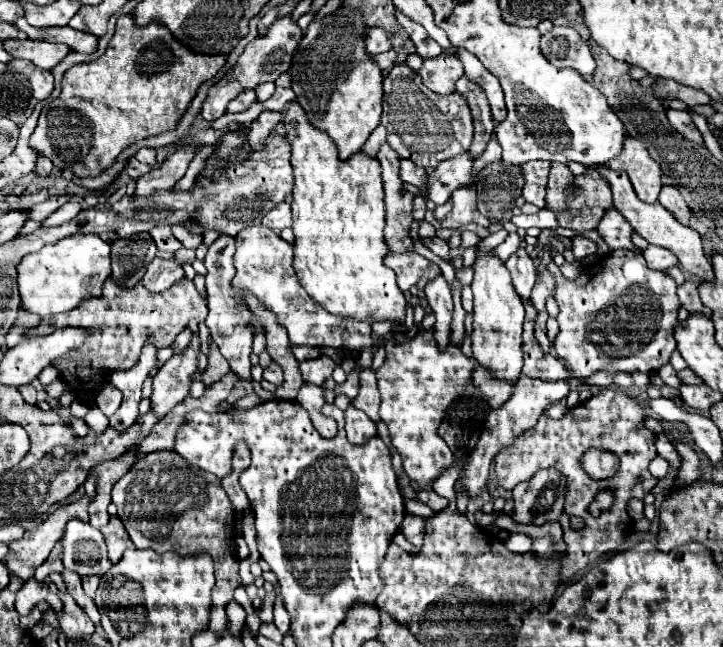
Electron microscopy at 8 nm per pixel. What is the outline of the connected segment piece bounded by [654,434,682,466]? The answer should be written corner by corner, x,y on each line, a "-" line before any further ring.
658,434
658,436
654,436
654,446
656,446
656,452
658,452
658,456
666,458
666,460
668,460
672,466
680,466
682,458
680,458
680,454
674,450
674,446
668,442
668,438
666,438
664,434

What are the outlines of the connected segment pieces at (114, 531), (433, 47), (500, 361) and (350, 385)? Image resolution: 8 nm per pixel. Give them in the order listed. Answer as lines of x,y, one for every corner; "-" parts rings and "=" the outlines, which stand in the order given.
118,516
110,518
110,522
102,528
102,534
104,534
104,540
108,544
110,560
114,564
120,562
120,558
122,558
122,554
124,554
126,548
134,548
134,544
128,538
128,532
126,532
124,524
118,520
=
396,10
396,14
398,14
398,22
402,24
402,28
410,34
410,40
414,42
418,56
422,56
422,58
434,58
434,56
442,54
442,48
428,36
428,32
426,32
420,24
412,22
412,20
410,20
406,14
402,14
400,10
=
492,252
476,258
474,264
474,322
472,322
472,352
478,364
492,372
492,378
516,384
522,376
522,300
512,286
510,272
504,262
=
354,370
354,372
350,372
350,374
348,374
348,378
346,378
346,382
344,382
344,384
340,384
340,386
336,386
336,388
334,388
334,394
336,394
336,396
338,396
338,394
346,394
346,396
352,400
352,398
356,398
358,390
360,390
358,370

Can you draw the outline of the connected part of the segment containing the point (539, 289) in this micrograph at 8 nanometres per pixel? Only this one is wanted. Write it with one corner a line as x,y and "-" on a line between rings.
544,270
542,274
538,274
536,284
532,288
532,300
534,300
534,306
538,308
538,324
546,324
548,320
548,312
546,312
548,296
554,296
554,274

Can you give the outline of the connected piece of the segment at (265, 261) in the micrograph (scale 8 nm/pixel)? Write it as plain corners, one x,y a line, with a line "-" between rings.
250,226
244,228
236,236
236,252
234,252
234,290
250,290
270,308
280,324
288,330
290,344
308,344
316,348
332,346
340,350
368,350
372,348
372,328
370,320
356,322
356,320
342,320
338,316
330,316
320,304
314,304
310,296
306,296
304,288
298,284
292,268
292,244
282,240
274,230
266,226

